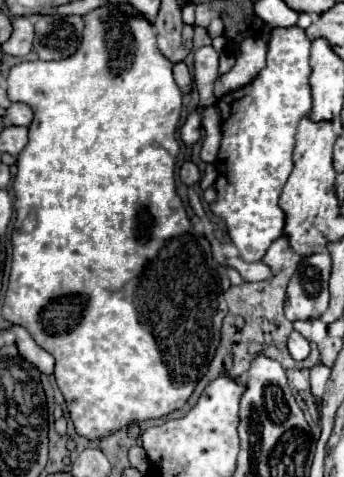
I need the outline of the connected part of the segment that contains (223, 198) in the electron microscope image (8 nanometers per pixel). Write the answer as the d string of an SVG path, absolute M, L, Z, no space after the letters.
M298 26L290 28L272 28L268 40L268 54L266 54L266 68L260 70L254 80L230 94L218 98L218 108L222 116L222 140L216 158L216 194L218 198L210 204L210 210L226 222L228 236L232 244L238 248L240 258L246 262L260 262L268 250L268 246L284 234L284 212L278 206L278 198L282 188L292 172L292 150L294 150L294 134L296 126L312 108L310 96L310 40L306 30Z

